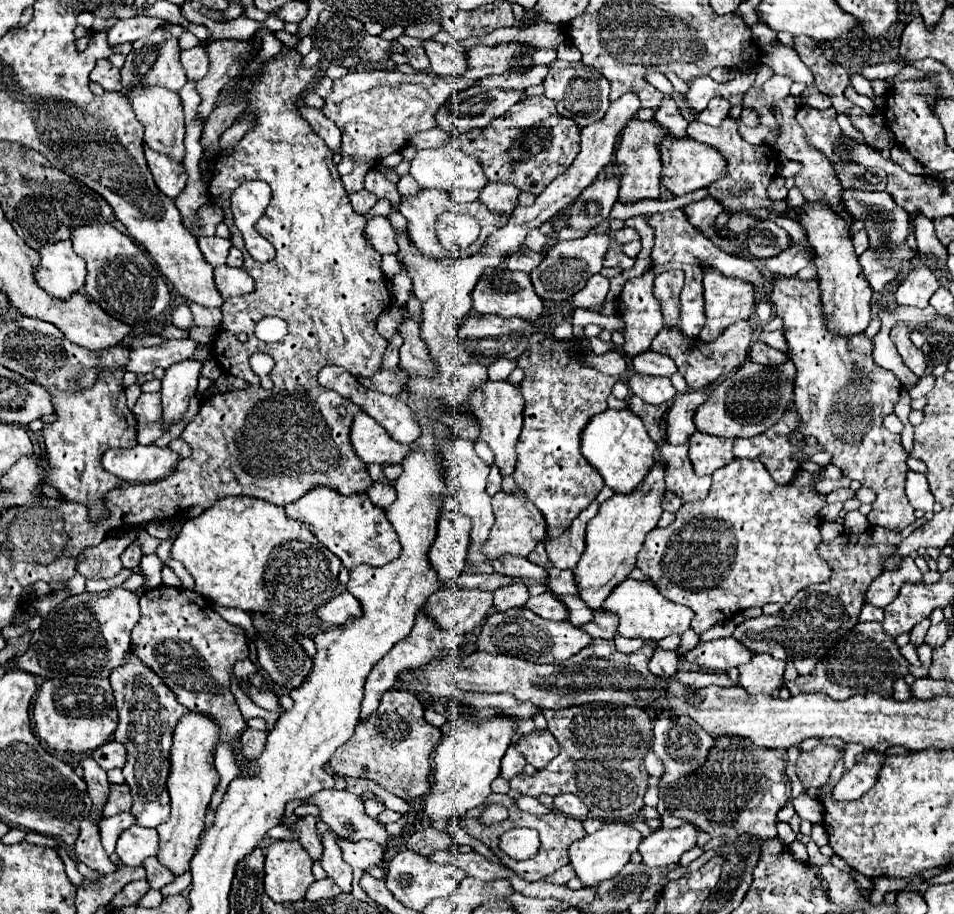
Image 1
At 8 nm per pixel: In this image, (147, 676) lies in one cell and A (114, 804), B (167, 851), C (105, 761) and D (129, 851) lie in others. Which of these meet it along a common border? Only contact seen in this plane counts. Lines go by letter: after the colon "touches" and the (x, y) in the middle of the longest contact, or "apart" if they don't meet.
A: touches (130, 795)
B: touches (170, 770)
C: touches (125, 749)
D: touches (145, 826)

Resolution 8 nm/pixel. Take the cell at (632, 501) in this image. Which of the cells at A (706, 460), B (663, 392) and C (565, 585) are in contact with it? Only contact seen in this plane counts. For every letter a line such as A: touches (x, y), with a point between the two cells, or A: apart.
A: apart
B: apart
C: touches (575, 582)

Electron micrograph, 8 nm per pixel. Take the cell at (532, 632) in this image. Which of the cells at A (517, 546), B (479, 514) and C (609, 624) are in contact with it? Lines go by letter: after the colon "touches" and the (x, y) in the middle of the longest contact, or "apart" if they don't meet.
A: apart
B: apart
C: touches (587, 632)

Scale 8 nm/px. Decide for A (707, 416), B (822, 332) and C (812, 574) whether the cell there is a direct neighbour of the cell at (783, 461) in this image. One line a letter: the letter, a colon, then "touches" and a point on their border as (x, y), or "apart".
A: touches (766, 429)
B: touches (815, 440)
C: touches (756, 460)

